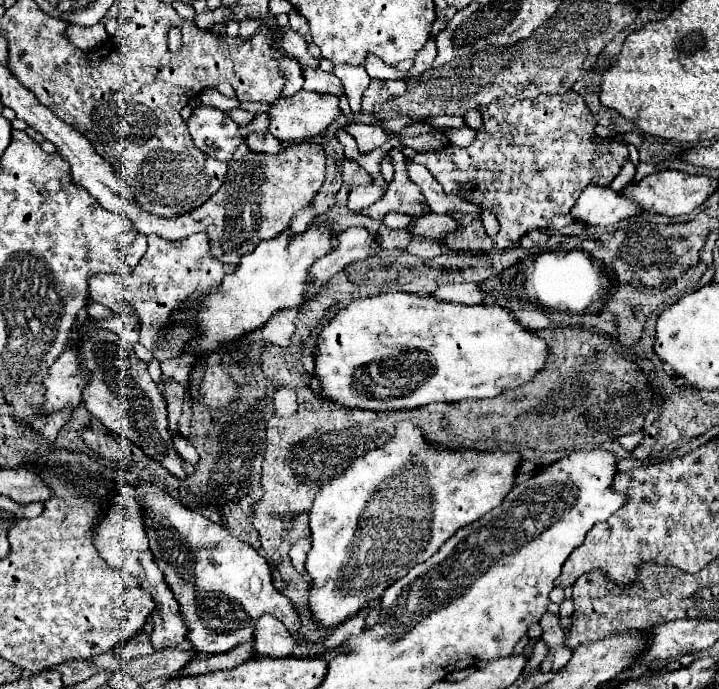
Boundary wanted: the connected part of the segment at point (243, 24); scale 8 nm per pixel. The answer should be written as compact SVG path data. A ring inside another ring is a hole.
M244 19L244 21L240 21L240 33L238 35L242 39L250 39L258 31L258 27L260 27L258 19Z

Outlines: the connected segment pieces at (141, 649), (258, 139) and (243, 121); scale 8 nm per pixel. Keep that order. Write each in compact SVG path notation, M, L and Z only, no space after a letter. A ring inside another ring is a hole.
M138 637L138 639L132 639L132 641L126 641L124 645L120 645L116 649L116 655L122 659L122 661L130 661L134 657L140 657L140 655L146 655L146 653L152 653L152 645L150 645L150 639L148 637Z
M250 133L248 137L248 147L252 151L266 151L266 153L278 153L282 149L280 139L276 139L272 133Z
M232 109L232 111L228 111L226 115L228 115L230 119L234 119L234 123L236 123L238 127L246 127L246 125L254 119L254 115L252 115L252 113L242 111L242 109Z

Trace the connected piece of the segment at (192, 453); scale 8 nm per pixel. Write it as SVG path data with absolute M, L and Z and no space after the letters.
M172 435L172 439L174 439L174 449L184 459L184 463L186 465L194 465L198 455L196 455L196 449L192 447L192 443L184 435Z

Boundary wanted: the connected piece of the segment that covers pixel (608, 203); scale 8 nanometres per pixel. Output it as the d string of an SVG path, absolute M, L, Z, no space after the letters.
M588 185L572 207L572 215L586 227L608 227L638 213L636 203L620 199L614 189Z

